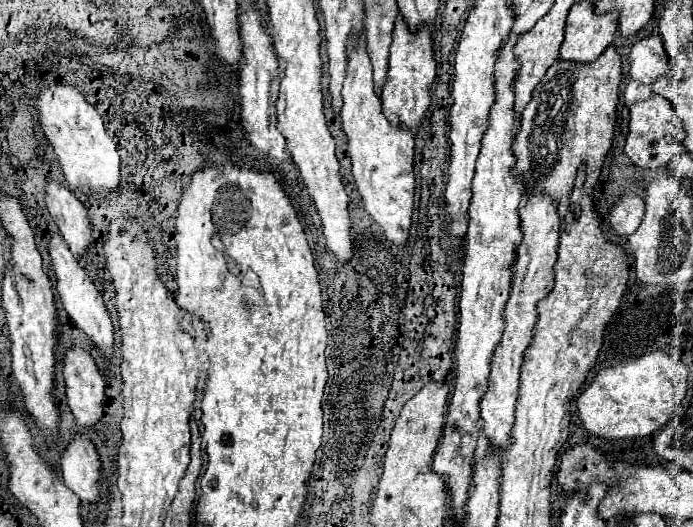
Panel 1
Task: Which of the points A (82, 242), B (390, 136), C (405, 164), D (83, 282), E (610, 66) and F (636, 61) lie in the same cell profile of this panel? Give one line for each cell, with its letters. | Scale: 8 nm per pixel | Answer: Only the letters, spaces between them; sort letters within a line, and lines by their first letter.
A
B C
D
E
F

